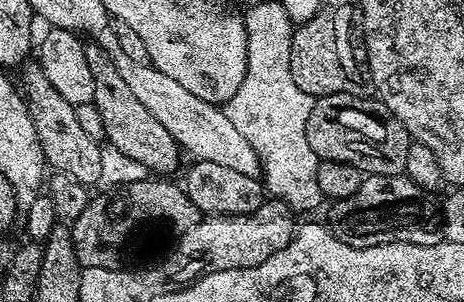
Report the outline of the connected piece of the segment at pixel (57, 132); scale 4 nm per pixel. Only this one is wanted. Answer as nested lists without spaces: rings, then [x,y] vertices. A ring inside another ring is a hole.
[[[27,65],[21,71],[23,74],[20,86],[24,91],[26,107],[32,116],[32,124],[36,124],[36,136],[40,136],[40,148],[46,157],[46,165],[59,174],[74,177],[87,188],[93,187],[100,183],[102,146],[98,140],[84,132],[83,126],[76,120],[75,106],[68,104],[68,100],[64,100],[64,96],[60,96],[60,92],[52,88],[52,83],[42,71],[41,65],[33,65]]]

